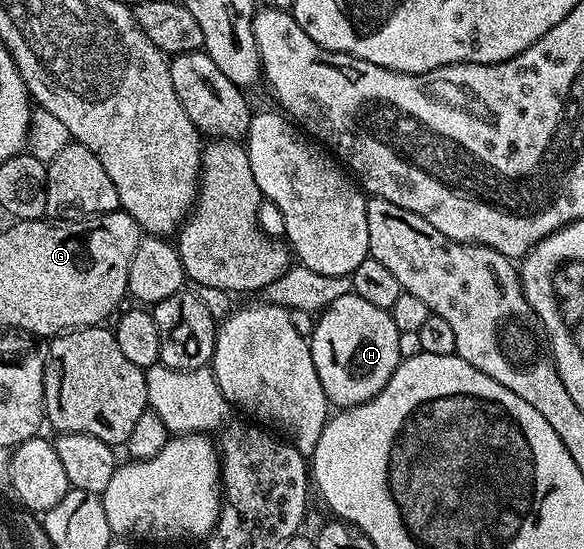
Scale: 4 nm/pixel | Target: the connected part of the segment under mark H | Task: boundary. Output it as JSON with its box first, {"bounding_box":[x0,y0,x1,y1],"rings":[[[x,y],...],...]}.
{"bounding_box":[308,291,403,406],"rings":[[[352,291],[321,310],[308,343],[330,406],[362,405],[383,391],[403,360],[399,355],[400,334],[388,309],[375,307]]]}

